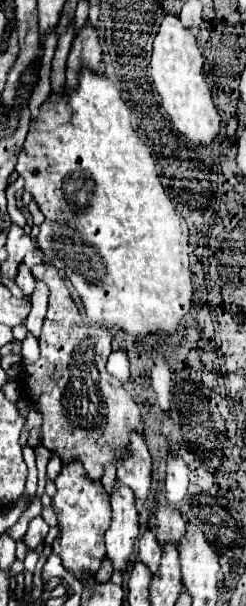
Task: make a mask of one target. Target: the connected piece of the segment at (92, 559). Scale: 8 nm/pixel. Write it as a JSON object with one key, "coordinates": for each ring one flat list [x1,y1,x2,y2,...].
{"coordinates":[[73,459,63,467,59,477,55,479,57,495,53,497,53,511,59,521,59,537,53,543,53,553,57,553,63,561,63,567,71,571,77,579,87,579,99,571,99,565,105,557,105,533,107,525,111,525,111,505,109,495,103,485,87,475,83,465]]}

